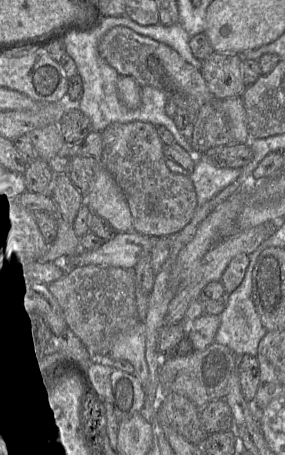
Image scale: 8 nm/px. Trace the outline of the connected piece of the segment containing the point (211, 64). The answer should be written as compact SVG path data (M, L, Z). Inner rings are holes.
M215 51L202 61L201 74L215 99L243 96L246 84L241 61L239 54Z

